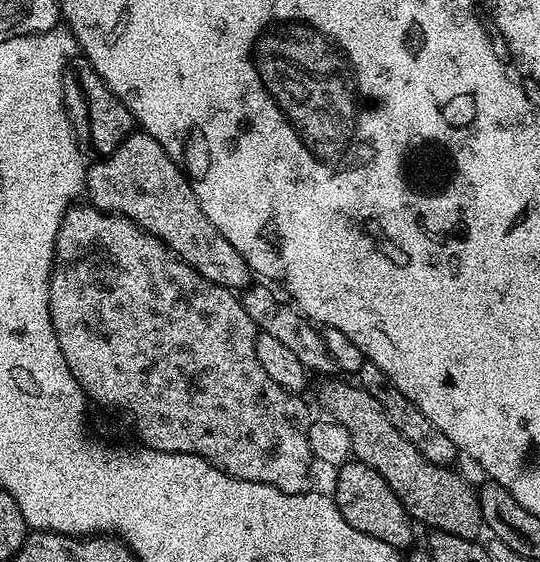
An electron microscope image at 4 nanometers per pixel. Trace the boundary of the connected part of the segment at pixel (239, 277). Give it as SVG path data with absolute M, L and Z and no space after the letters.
M132 132L112 154L95 161L99 162L92 161L87 168L85 198L90 205L96 206L107 214L119 214L123 218L133 220L142 230L157 236L157 240L164 242L179 259L189 264L201 276L205 276L205 280L213 284L221 284L227 290L236 292L252 285L253 272L247 267L241 252L237 252L237 248L233 248L233 244L229 244L229 240L225 240L225 236L221 236L221 232L213 228L209 216L201 212L201 204L193 192L191 181L169 156L169 152L165 152L165 148L161 148L161 144L153 140L153 136Z

